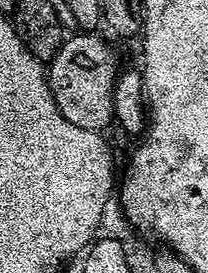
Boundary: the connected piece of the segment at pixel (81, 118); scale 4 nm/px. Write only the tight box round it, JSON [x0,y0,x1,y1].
[48,31,119,131]

